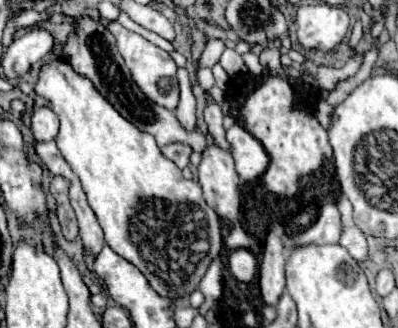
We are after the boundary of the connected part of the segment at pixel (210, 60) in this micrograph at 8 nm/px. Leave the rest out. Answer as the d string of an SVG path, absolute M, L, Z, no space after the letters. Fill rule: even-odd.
M209 39L207 45L205 45L205 49L203 49L203 53L201 53L201 59L199 59L201 65L213 67L219 61L219 57L221 57L223 51L225 51L225 43L221 39Z

